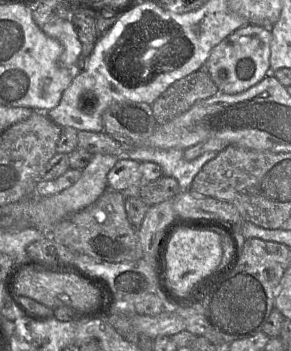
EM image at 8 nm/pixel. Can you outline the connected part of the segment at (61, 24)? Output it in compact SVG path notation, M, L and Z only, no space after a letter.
M62 20L45 25L43 32L63 46L62 64L69 70L75 70L82 44L71 21Z

